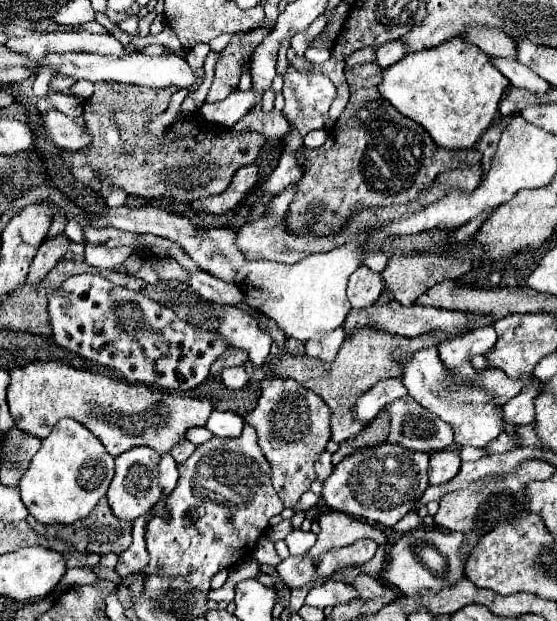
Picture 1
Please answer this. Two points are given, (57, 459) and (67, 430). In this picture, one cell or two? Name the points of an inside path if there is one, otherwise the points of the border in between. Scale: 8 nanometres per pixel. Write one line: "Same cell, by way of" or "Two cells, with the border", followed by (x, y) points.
Same cell, by way of (58, 444)

